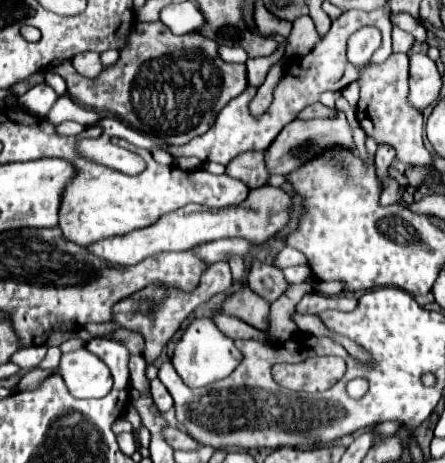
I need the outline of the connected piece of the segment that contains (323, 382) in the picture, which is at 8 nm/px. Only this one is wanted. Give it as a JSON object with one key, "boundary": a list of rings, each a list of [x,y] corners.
{"boundary":[[[313,357],[297,365],[277,363],[273,365],[273,379],[289,391],[305,391],[305,393],[321,393],[333,387],[343,373],[345,361],[339,357]]]}

